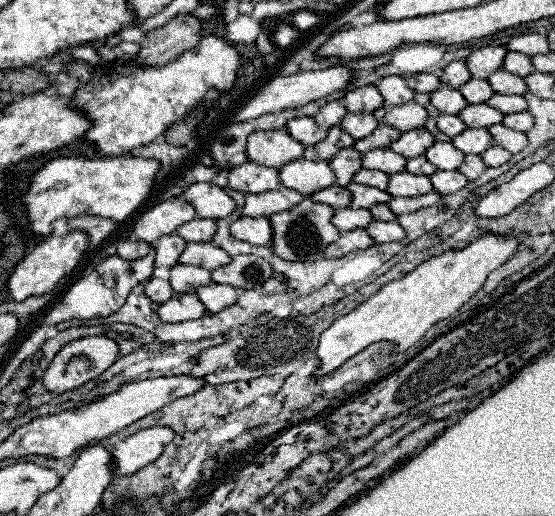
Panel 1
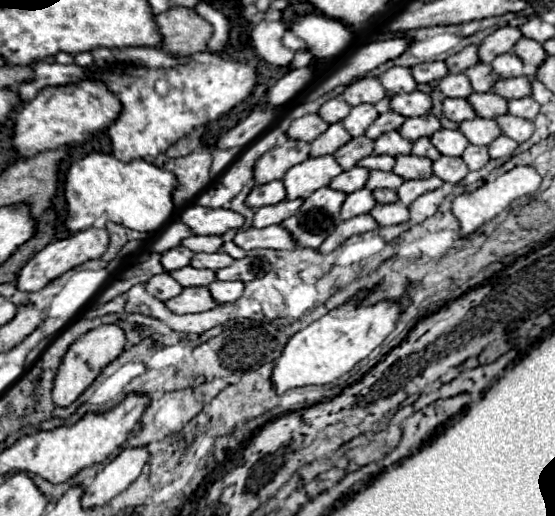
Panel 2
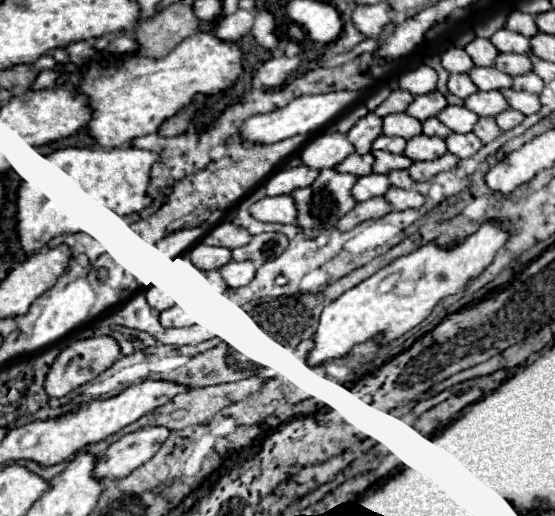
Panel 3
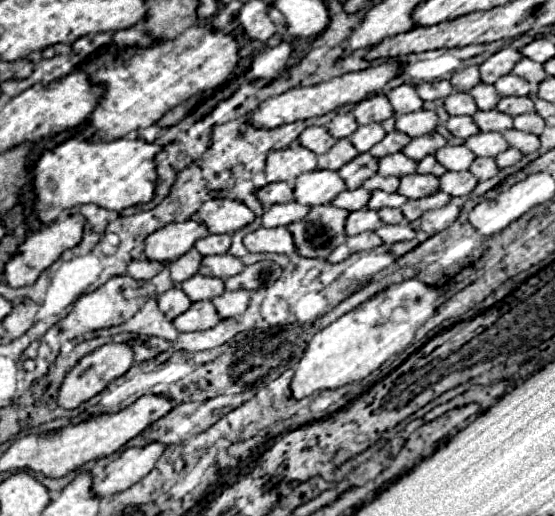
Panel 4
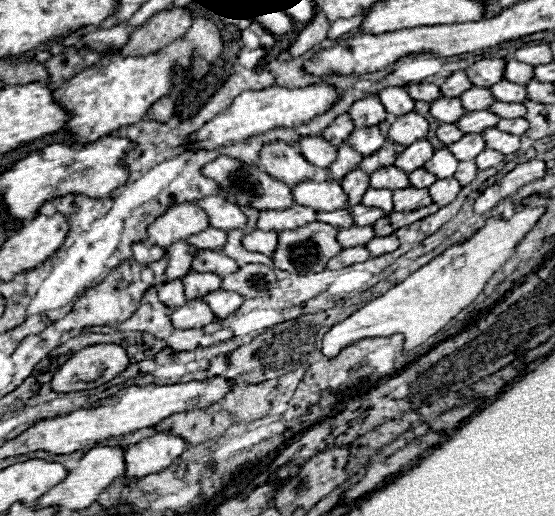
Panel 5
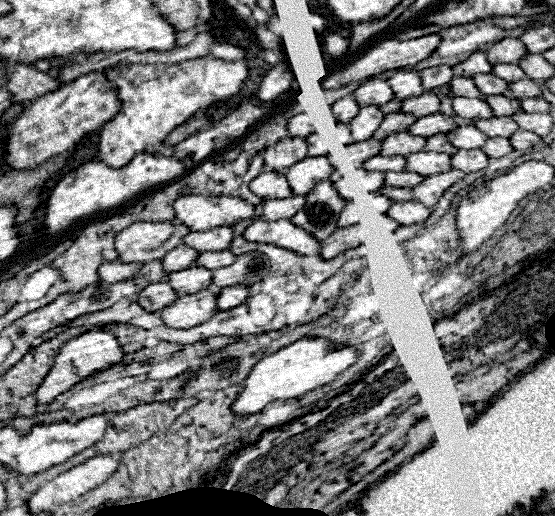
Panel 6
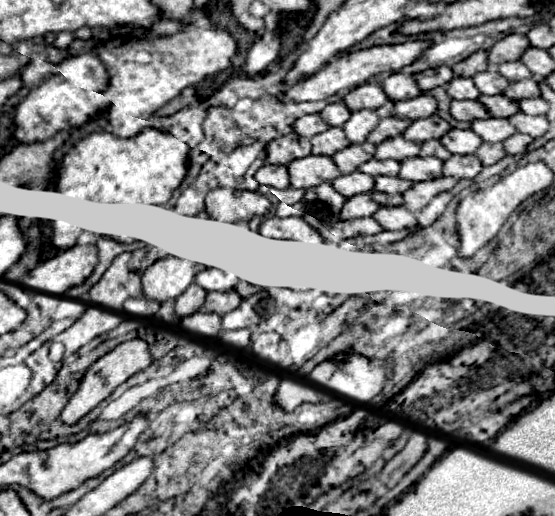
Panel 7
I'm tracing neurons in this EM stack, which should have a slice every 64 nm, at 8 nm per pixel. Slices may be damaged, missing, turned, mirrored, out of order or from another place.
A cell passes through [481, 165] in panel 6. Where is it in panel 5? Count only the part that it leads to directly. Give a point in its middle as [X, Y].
[442, 192]

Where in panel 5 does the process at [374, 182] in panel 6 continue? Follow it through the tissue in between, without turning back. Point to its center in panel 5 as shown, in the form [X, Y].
[341, 219]

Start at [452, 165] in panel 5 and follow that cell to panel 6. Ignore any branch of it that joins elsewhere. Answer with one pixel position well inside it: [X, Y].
[465, 137]

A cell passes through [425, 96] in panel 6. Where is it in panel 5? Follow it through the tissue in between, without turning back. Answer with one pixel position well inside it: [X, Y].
[409, 129]

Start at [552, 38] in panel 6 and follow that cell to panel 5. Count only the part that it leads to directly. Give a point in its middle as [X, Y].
[536, 55]

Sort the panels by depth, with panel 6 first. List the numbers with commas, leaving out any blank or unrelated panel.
6, 7, 2, 4, 3, 1, 5

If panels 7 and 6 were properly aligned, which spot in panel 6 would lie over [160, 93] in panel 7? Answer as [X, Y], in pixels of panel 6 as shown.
[165, 120]

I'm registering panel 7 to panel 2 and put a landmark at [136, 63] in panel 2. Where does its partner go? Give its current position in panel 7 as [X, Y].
[121, 37]

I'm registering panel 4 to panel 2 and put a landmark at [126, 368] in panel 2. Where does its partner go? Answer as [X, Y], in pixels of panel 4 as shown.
[136, 381]

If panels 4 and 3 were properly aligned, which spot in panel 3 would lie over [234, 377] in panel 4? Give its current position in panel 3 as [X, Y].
[227, 369]

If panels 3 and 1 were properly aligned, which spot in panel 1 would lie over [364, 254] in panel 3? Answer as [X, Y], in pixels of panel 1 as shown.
[355, 280]

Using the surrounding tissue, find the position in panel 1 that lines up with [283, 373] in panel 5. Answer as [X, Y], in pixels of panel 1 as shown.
[280, 369]

